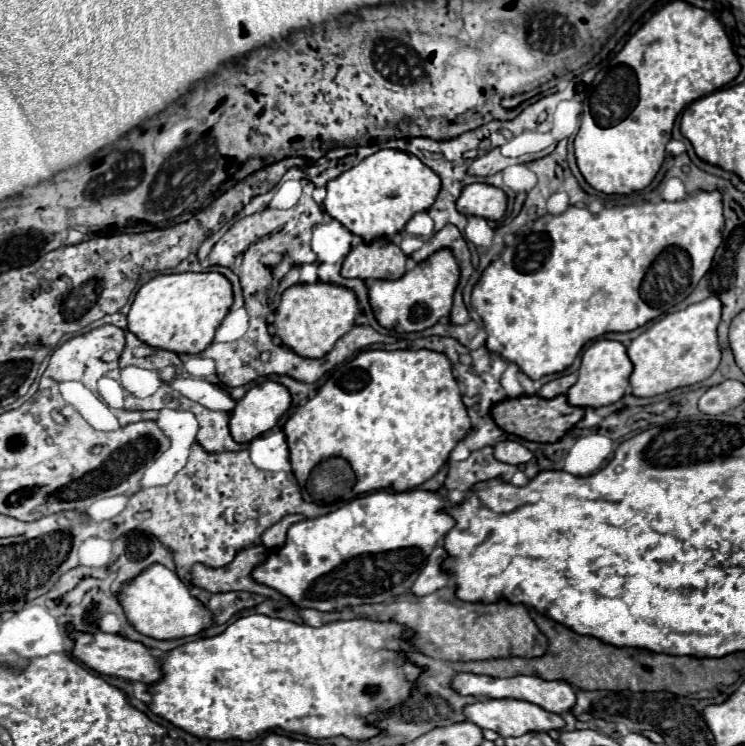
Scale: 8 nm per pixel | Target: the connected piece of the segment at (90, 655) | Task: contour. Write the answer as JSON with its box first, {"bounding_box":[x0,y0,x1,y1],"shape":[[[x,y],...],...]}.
{"bounding_box":[69,625,161,685],"shape":[[[69,625],[69,637],[75,641],[73,645],[73,657],[81,663],[85,663],[89,669],[103,673],[103,675],[115,675],[129,681],[141,681],[145,685],[151,685],[161,679],[161,665],[159,661],[149,653],[149,649],[137,641],[131,641],[123,635],[111,635],[111,633],[83,633],[75,631]]]}

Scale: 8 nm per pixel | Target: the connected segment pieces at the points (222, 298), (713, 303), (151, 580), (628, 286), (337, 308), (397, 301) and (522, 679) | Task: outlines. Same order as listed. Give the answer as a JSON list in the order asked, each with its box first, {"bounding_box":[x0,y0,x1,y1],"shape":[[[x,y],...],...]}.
[{"bounding_box":[127,273,233,355],"shape":[[[171,273],[155,275],[135,293],[127,315],[127,329],[143,343],[175,353],[197,355],[211,345],[217,327],[233,305],[231,283],[221,273]]]},{"bounding_box":[627,297,721,397],"shape":[[[709,297],[681,311],[665,315],[647,327],[639,337],[635,337],[627,347],[627,353],[635,365],[631,373],[633,395],[653,397],[707,379],[721,361],[721,349],[717,345],[719,319],[721,301],[717,297]]]},{"bounding_box":[117,563,213,639],"shape":[[[153,563],[145,571],[141,571],[141,575],[129,579],[129,583],[125,583],[125,587],[121,587],[121,591],[117,593],[117,601],[121,603],[131,627],[153,639],[177,639],[197,635],[201,629],[213,623],[213,617],[203,607],[203,603],[195,599],[189,589],[179,581],[179,577],[161,563]]]},{"bounding_box":[471,191,723,379],"shape":[[[697,191],[689,197],[685,197],[683,201],[673,201],[673,203],[671,201],[647,201],[643,205],[605,207],[603,211],[599,211],[599,215],[593,215],[587,207],[577,207],[577,205],[571,205],[561,215],[547,213],[547,215],[539,217],[531,225],[531,229],[529,229],[529,225],[525,229],[521,229],[521,241],[515,247],[515,255],[513,255],[513,243],[507,245],[503,249],[503,253],[499,255],[499,259],[491,261],[491,265],[483,271],[481,279],[473,287],[471,306],[480,315],[483,328],[487,332],[485,346],[489,351],[499,353],[507,361],[515,363],[531,379],[539,379],[539,377],[549,375],[549,373],[559,373],[573,363],[573,359],[577,357],[581,347],[585,343],[589,343],[591,339],[597,339],[599,335],[609,333],[609,331],[633,331],[637,327],[643,327],[647,321],[671,311],[673,305],[683,301],[697,287],[699,279],[709,271],[713,255],[723,239],[721,231],[723,231],[723,203],[721,203],[719,191]]]},{"bounding_box":[275,283,359,359],"shape":[[[301,283],[289,287],[281,295],[281,303],[275,311],[275,333],[281,337],[283,345],[293,349],[301,357],[311,357],[311,359],[321,359],[327,355],[335,341],[343,337],[353,325],[359,315],[359,303],[357,297],[351,289],[345,289],[341,285],[331,285],[331,283]]]},{"bounding_box":[369,249,459,333],"shape":[[[449,249],[435,251],[425,261],[417,263],[415,269],[407,271],[401,279],[383,281],[375,279],[369,287],[369,301],[375,319],[381,327],[393,329],[397,333],[415,333],[433,327],[443,317],[449,317],[453,305],[453,291],[459,281],[459,265]]]},{"bounding_box":[453,673,575,713],"shape":[[[459,673],[453,681],[453,689],[461,695],[471,697],[487,697],[487,699],[523,699],[535,703],[551,713],[567,713],[575,705],[575,689],[567,681],[545,681],[535,675],[515,675],[505,679],[495,679],[489,675],[473,675],[473,673]]]}]

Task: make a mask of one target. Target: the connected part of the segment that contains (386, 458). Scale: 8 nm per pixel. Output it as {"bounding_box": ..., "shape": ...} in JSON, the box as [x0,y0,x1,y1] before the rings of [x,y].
{"bounding_box":[283,349,471,505],"shape":[[[369,349],[361,351],[351,361],[335,367],[329,373],[329,379],[319,387],[317,395],[287,419],[283,431],[287,435],[291,465],[297,483],[301,485],[303,499],[331,505],[345,503],[339,501],[339,487],[351,487],[355,483],[355,475],[357,483],[353,485],[353,497],[379,489],[407,491],[423,485],[447,463],[449,453],[467,435],[469,429],[471,419],[461,401],[461,391],[453,377],[451,363],[443,353],[435,353],[429,349]]]}

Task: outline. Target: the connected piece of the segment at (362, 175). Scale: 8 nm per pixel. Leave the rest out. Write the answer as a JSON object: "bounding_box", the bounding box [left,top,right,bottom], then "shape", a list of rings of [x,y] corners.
{"bounding_box":[323,149,441,241],"shape":[[[395,149],[377,151],[355,167],[341,173],[327,183],[327,197],[323,199],[325,211],[343,223],[349,231],[373,241],[381,235],[395,235],[403,231],[405,223],[419,211],[427,211],[441,187],[441,179],[415,155]]]}

